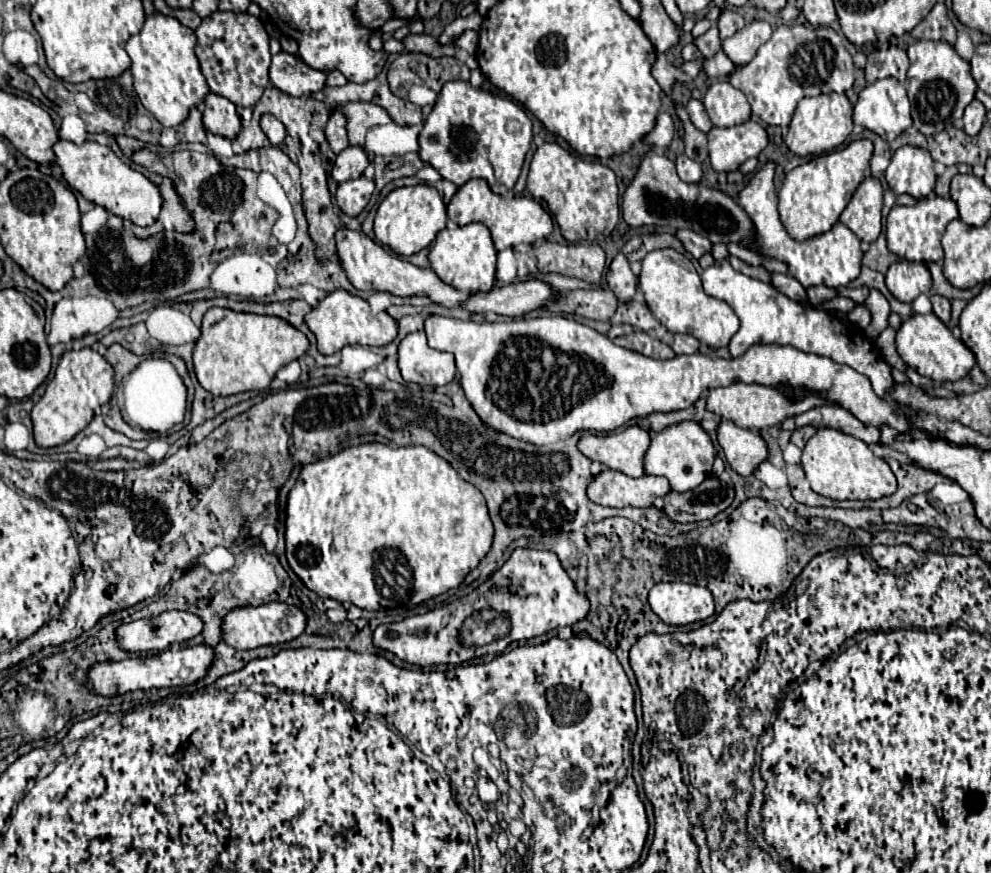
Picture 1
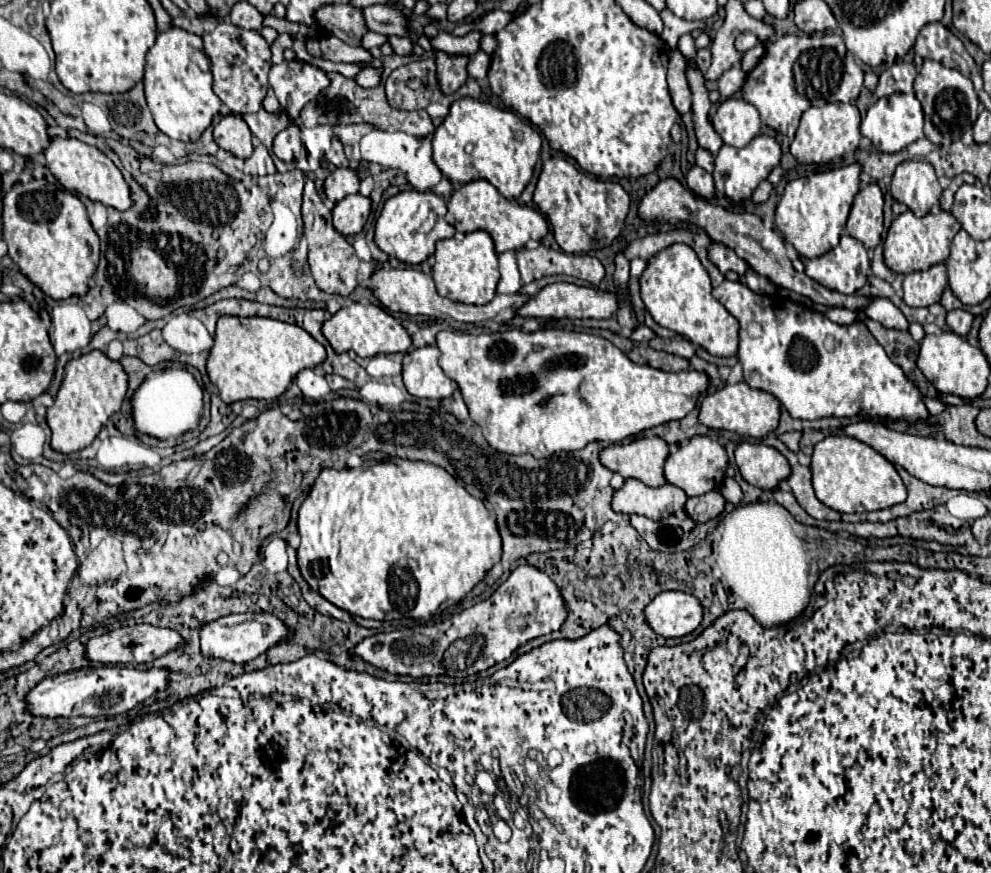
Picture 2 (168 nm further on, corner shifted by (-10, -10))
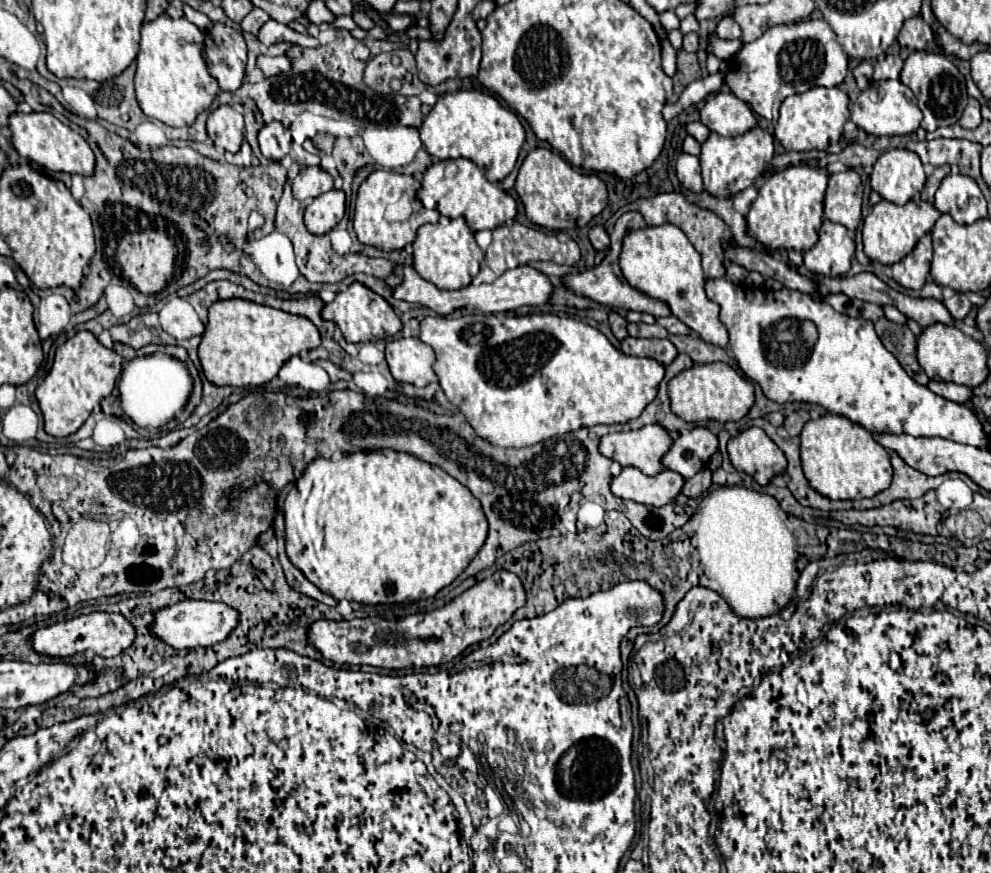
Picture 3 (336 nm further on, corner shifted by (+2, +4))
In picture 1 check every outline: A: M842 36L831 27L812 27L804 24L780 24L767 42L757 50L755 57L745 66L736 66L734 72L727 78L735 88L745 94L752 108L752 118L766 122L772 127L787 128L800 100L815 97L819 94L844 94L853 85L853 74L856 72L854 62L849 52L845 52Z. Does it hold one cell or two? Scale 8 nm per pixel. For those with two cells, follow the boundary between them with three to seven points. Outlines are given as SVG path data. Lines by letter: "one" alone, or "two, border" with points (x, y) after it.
A: one

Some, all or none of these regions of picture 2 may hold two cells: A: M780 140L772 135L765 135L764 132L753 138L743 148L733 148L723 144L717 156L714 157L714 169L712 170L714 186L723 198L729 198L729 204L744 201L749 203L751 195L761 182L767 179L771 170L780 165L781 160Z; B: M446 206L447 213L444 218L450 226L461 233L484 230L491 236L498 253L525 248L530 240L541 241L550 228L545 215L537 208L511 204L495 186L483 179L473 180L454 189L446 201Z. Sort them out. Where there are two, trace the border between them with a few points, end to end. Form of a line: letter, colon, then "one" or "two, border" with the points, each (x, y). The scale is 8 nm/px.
A: one
B: one

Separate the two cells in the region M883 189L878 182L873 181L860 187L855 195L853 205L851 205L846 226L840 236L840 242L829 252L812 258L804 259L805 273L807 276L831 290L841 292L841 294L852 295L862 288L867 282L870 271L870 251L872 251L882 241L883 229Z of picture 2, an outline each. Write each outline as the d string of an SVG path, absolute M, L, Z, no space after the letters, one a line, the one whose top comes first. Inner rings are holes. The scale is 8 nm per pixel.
M876 181L860 187L851 205L843 231L859 240L869 251L876 248L882 241L883 191Z
M843 232L833 250L819 258L803 260L804 272L822 286L852 295L865 285L871 274L870 257L865 245Z

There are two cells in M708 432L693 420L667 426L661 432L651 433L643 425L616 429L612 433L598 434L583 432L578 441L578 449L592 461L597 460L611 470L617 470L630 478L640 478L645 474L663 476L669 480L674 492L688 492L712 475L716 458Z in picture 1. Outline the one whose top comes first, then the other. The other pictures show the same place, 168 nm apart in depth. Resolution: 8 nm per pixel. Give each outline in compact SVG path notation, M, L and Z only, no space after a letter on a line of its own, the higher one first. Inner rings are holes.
M693 420L678 422L667 426L661 432L651 433L650 445L645 457L643 468L650 476L663 476L669 480L674 492L688 492L700 487L700 484L712 475L712 466L716 458L716 450L711 443L708 432Z
M643 425L616 429L612 433L583 432L578 449L592 461L597 460L611 470L630 478L645 475L643 457L650 445L651 432Z

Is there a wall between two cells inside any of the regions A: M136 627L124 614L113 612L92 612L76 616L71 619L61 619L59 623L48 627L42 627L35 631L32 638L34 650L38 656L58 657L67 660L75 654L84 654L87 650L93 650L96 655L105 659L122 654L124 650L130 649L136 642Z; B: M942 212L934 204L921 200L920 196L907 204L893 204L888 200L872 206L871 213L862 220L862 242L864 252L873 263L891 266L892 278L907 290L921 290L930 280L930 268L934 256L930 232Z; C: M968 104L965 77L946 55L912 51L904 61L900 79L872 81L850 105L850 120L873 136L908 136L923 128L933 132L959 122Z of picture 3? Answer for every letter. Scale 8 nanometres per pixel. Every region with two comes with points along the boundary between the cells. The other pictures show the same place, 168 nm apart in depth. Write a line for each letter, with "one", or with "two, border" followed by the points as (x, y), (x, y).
A: one
B: two, border (929, 233), (926, 233), (909, 253), (891, 266)
C: two, border (900, 79), (916, 99), (918, 109), (922, 115), (920, 125)

